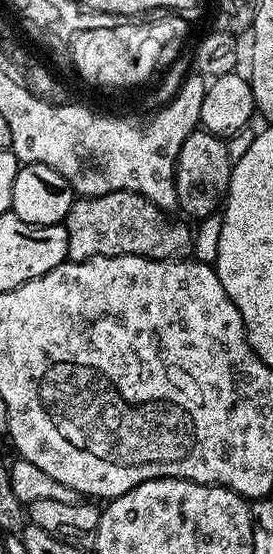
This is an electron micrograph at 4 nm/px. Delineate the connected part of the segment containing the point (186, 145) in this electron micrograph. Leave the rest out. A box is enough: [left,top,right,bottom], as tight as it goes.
[173,127,235,219]

